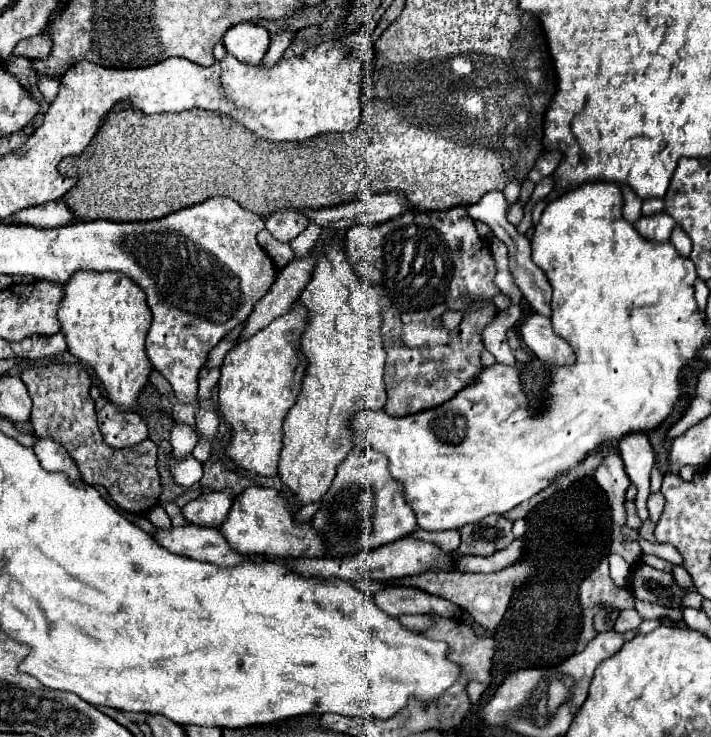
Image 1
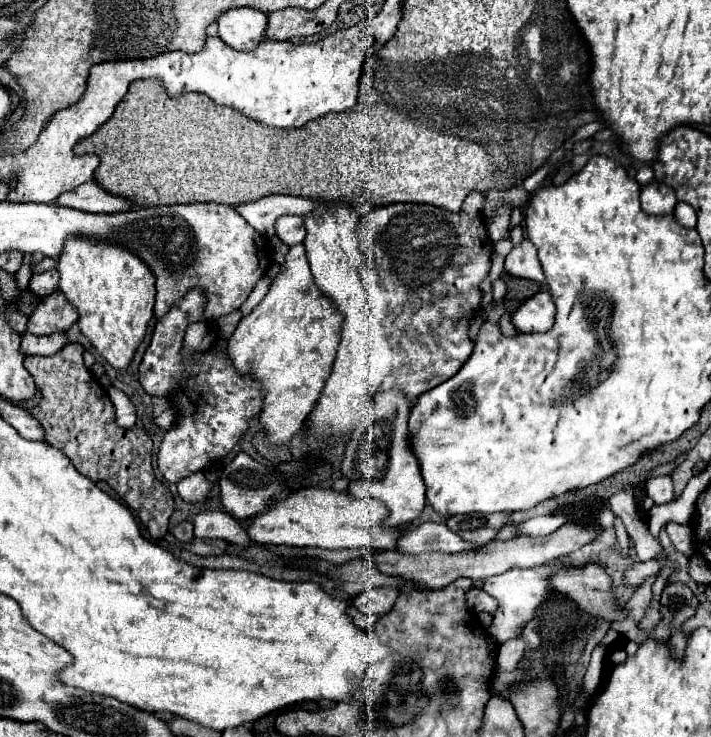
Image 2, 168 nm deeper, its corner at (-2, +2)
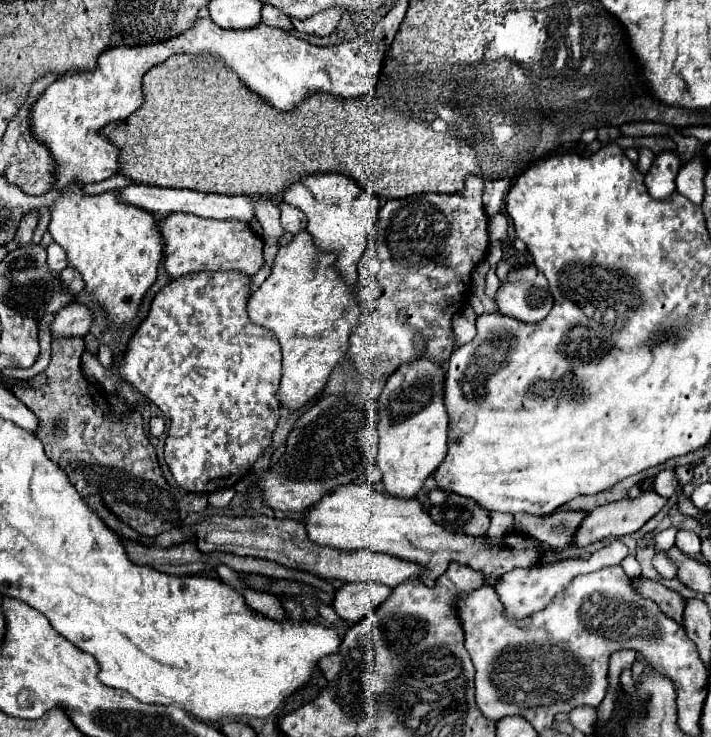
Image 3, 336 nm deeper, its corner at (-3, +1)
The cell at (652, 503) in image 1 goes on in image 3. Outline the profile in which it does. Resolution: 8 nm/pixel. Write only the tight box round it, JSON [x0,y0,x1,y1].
[653,469,677,497]

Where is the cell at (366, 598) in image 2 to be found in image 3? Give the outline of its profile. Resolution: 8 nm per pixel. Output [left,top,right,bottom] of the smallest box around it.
[331,583,391,623]

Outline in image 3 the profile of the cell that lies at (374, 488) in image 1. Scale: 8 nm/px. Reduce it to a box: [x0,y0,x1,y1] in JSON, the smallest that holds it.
[377,359,449,497]

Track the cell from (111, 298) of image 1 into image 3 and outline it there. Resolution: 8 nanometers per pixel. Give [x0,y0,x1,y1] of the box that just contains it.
[49,183,163,327]

